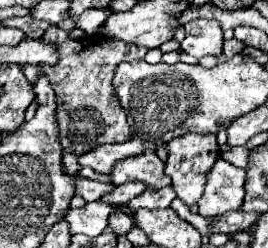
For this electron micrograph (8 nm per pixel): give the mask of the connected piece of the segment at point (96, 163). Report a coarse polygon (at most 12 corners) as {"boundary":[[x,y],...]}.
{"boundary":[[141,138],[97,146],[79,156],[81,166],[111,174],[119,160],[157,150]]}

